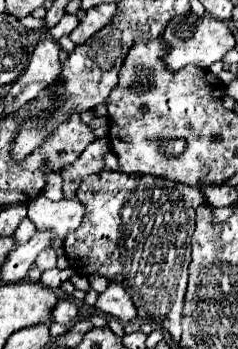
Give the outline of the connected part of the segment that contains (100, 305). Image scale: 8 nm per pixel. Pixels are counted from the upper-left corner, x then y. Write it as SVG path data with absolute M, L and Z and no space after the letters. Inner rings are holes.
M110 282L108 288L98 294L94 308L114 316L122 324L136 320L136 308L134 308L130 296L126 294L126 290L122 290L122 286L118 286L118 282Z

